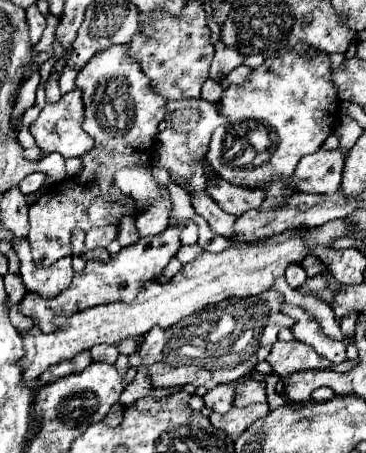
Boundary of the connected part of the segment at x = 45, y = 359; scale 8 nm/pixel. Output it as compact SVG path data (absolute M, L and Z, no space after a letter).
M339 219L339 221L329 221L325 223L323 227L313 227L313 229L305 229L305 237L307 237L307 245L303 241L303 237L293 237L285 243L279 243L279 245L273 245L273 247L263 247L263 245L241 245L241 247L229 247L221 253L203 253L199 255L193 263L187 263L183 265L183 269L167 283L159 283L159 281L149 281L149 287L145 287L131 303L123 303L123 301L115 301L115 303L105 303L105 305L95 305L95 307L89 307L85 311L79 311L75 313L73 317L57 317L55 319L55 325L57 329L53 333L41 333L39 327L33 327L29 333L23 335L23 345L25 345L25 357L19 361L21 367L23 367L23 377L25 381L33 381L37 379L49 365L53 363L59 363L63 359L71 359L75 357L79 351L83 349L91 349L93 345L101 345L101 343L119 343L123 339L129 339L129 337L139 337L139 335L145 335L151 331L151 327L159 325L163 329L179 323L181 319L189 317L193 311L199 311L211 303L219 303L223 299L229 299L229 297L253 297L253 295L259 295L263 291L267 291L273 281L285 273L285 267L289 263L299 263L305 255L309 255L309 245L329 245L333 239L337 237L345 237L349 231L349 223L345 219Z

